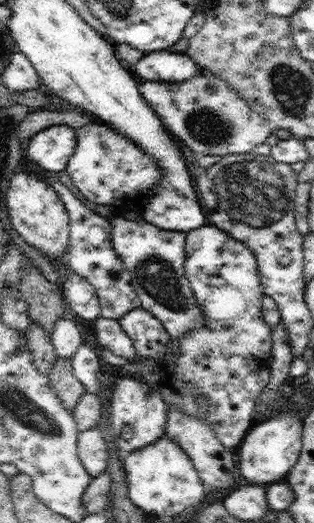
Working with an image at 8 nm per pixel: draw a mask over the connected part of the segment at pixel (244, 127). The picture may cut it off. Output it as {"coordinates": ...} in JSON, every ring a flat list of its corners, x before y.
{"coordinates":[[200,68,192,78,179,82,138,79,140,93,158,113,164,127,186,144,194,153,221,155,248,153,270,137,270,127,258,112,228,82]]}

